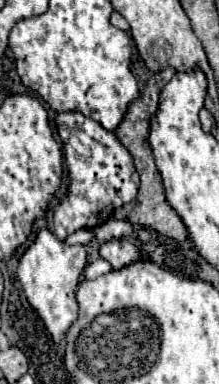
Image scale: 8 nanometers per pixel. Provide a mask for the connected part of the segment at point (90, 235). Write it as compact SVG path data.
M78 229L72 235L66 237L68 245L88 245L94 239L94 231L92 229Z

